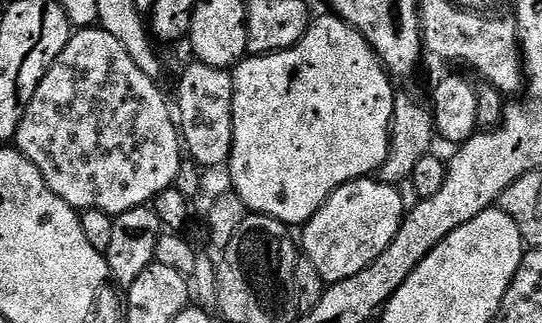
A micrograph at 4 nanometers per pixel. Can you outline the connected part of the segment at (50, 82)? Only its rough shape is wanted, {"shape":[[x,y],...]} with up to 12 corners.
{"shape":[[71,35],[16,137],[56,195],[119,218],[177,185],[155,80]]}

